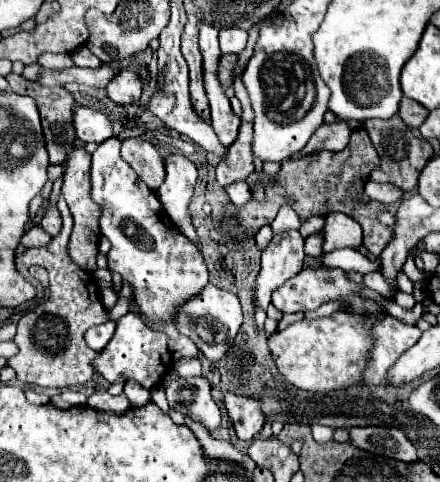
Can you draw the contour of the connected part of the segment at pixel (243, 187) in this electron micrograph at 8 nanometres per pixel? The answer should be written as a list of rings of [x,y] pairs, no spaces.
[[[236,183],[236,185],[228,185],[226,193],[230,195],[232,203],[236,207],[246,207],[246,203],[250,203],[250,189],[246,183]]]

